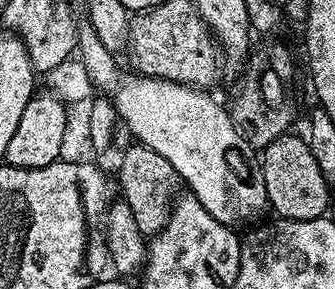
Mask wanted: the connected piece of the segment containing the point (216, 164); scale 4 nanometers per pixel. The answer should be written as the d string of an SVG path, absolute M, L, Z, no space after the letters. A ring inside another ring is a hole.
M79 16L76 25L78 58L85 65L88 77L94 87L102 93L106 93L106 90L114 93L114 95L112 94L112 104L121 124L126 125L137 142L155 150L160 157L164 157L172 165L177 178L188 185L187 190L200 201L212 217L216 218L216 221L220 221L226 227L237 228L240 227L240 224L260 216L263 211L265 213L269 203L261 170L254 167L247 180L241 179L226 159L226 152L232 147L243 146L244 140L236 129L229 110L223 104L221 106L203 88L185 86L182 83L164 81L162 78L152 78L137 73L129 73L130 75L128 75L120 71L114 65L115 54L101 44L100 37L97 36L89 16Z

